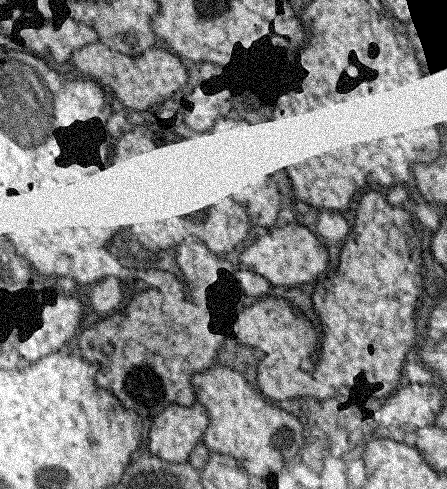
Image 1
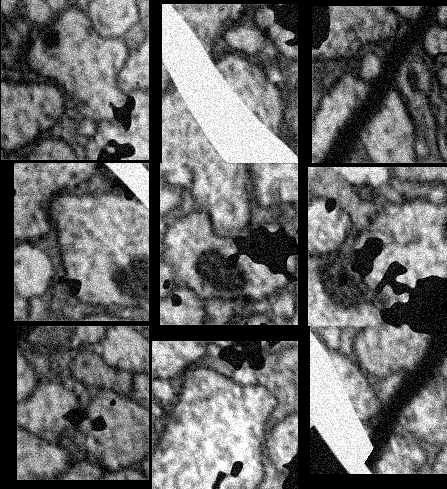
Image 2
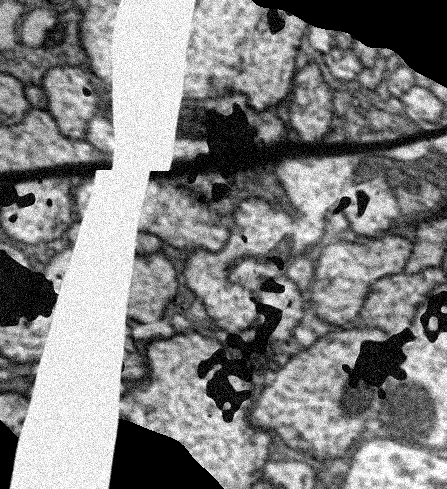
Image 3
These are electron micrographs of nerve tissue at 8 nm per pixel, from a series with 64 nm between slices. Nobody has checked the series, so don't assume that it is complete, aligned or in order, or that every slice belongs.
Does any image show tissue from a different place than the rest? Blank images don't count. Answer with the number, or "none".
none

